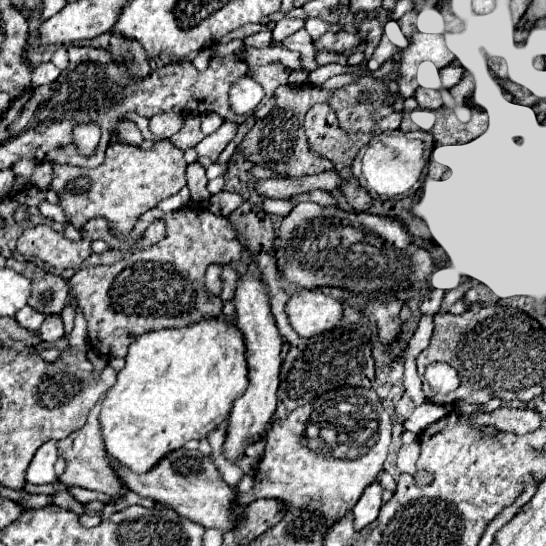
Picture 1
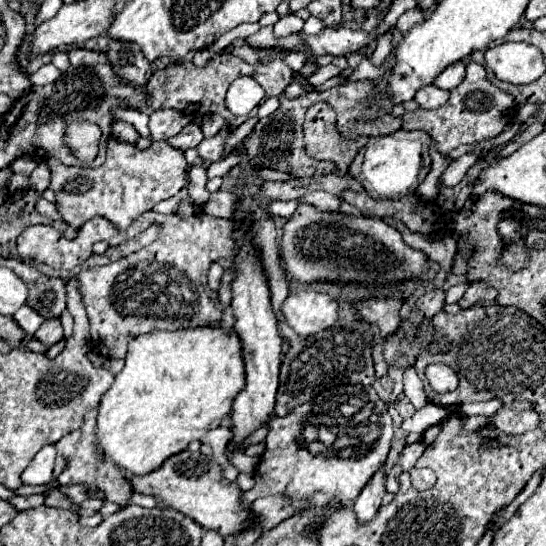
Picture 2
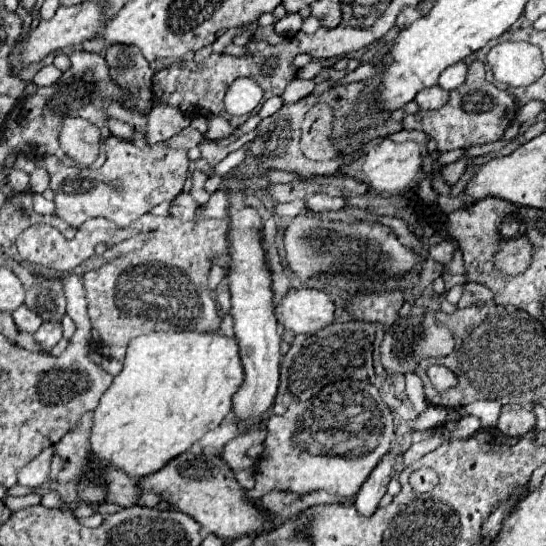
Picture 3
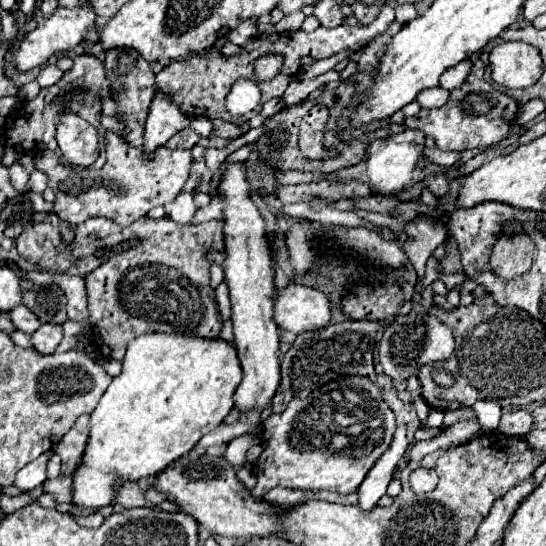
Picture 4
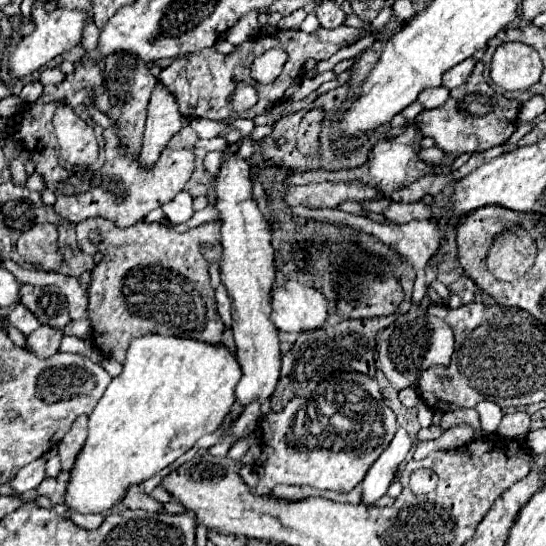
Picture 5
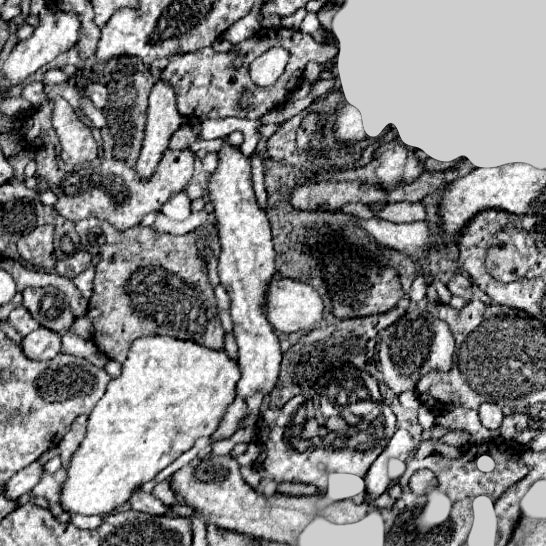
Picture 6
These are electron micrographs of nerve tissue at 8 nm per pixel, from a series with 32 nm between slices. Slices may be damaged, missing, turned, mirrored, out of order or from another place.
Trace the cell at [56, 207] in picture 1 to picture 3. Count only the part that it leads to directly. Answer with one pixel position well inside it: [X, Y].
[42, 206]

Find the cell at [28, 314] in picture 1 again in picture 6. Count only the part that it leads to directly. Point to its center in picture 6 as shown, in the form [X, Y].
[20, 318]

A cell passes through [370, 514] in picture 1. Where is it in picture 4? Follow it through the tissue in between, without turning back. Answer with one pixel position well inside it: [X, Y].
[375, 486]

